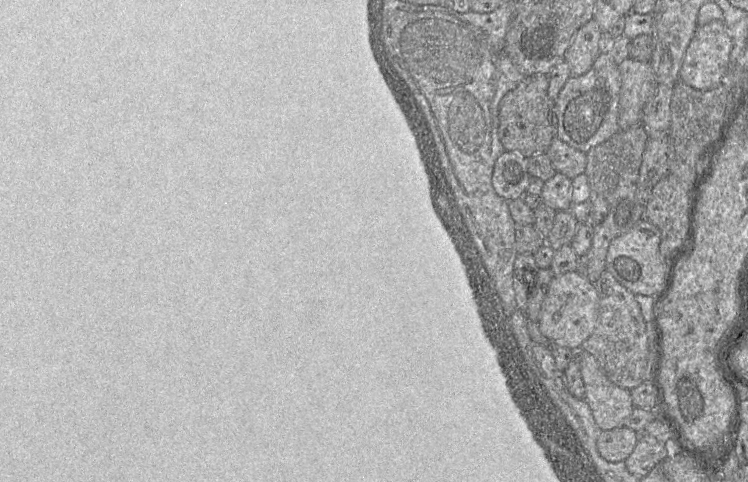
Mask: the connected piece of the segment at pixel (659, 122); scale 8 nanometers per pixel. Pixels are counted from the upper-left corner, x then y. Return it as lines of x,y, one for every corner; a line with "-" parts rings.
657,84
656,94
643,109
642,124
651,132
668,132
671,125
670,102
674,84

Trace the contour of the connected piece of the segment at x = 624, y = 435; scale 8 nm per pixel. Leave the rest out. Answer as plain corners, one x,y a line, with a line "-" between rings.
628,427
602,431
597,448
600,455
609,462
625,461
633,452
639,435

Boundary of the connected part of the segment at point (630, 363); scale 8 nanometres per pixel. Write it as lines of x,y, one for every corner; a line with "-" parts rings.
604,270
595,282
599,296
599,313
592,334
581,348
595,357
608,379
618,387
632,390
644,382
648,355
646,322
635,294

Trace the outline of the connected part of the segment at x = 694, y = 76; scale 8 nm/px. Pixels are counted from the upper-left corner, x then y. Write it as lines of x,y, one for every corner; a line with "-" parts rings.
712,20
699,26
686,49
679,71
679,79
700,90
712,89
721,83
727,83
726,74
732,47
732,37
724,21

